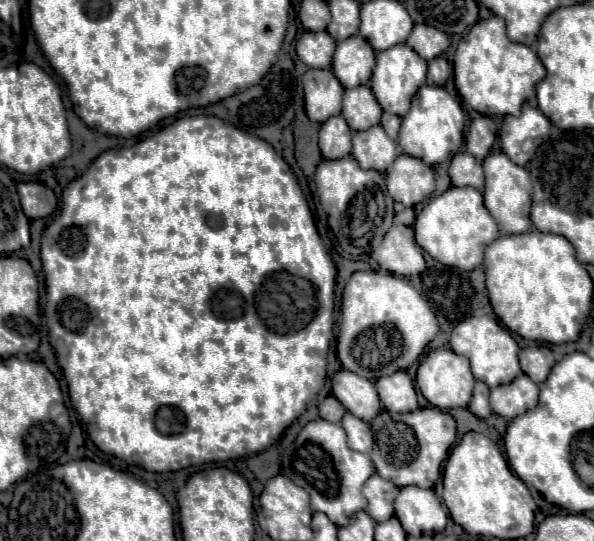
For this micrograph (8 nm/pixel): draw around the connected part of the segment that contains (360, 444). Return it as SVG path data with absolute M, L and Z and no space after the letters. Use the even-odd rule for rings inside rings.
M346 412L344 420L342 420L342 428L348 434L348 446L352 450L370 452L370 448L374 444L374 434L372 434L372 428L370 428L368 422L364 422L364 420L352 416L350 412Z

